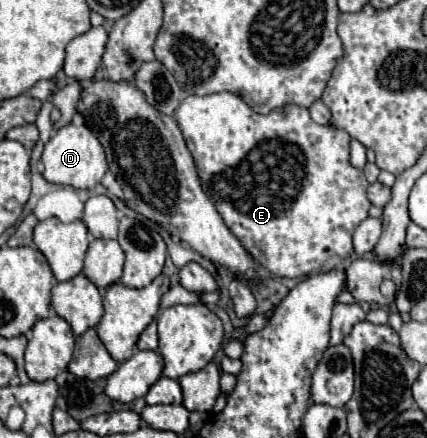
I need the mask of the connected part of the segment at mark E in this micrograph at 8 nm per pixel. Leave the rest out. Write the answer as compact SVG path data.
M212 93L212 95L188 95L182 105L176 109L176 123L186 139L186 145L194 157L202 187L206 191L206 195L214 201L218 213L222 215L224 223L228 225L228 229L240 239L240 243L244 245L244 249L262 265L266 267L272 275L280 275L280 277L304 277L304 275L312 275L322 271L324 263L332 257L340 257L346 259L352 253L352 233L356 229L356 225L360 225L366 217L368 217L368 209L370 209L370 201L366 197L366 189L368 189L368 181L364 177L364 171L356 169L350 165L350 135L344 129L336 129L332 125L318 125L312 121L308 109L298 107L298 105L286 105L282 109L274 109L274 113L268 115L260 115L254 113L254 109L250 109L238 95L234 93Z

